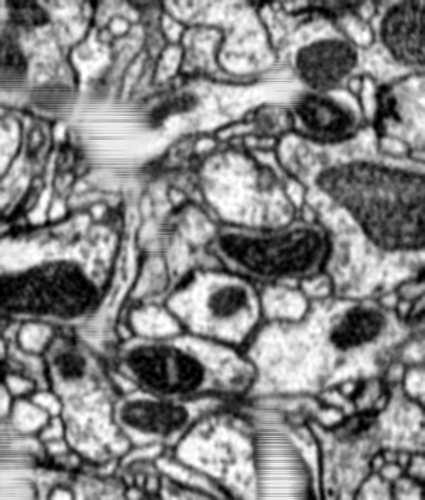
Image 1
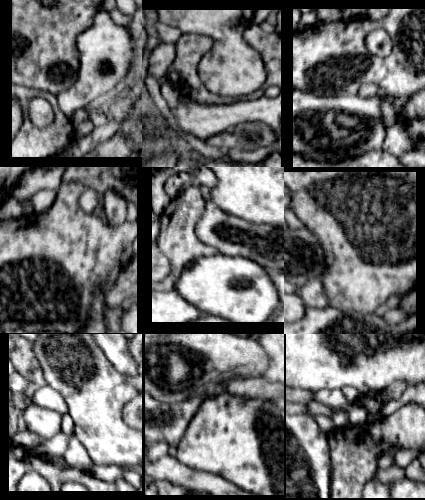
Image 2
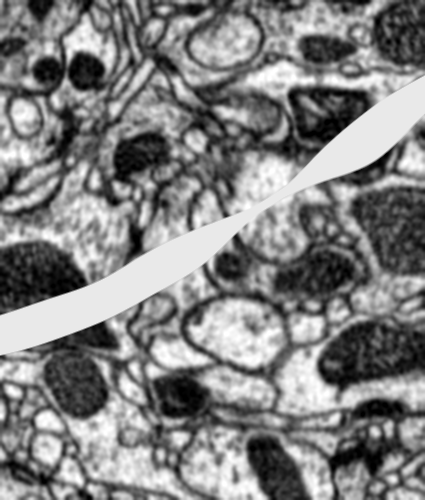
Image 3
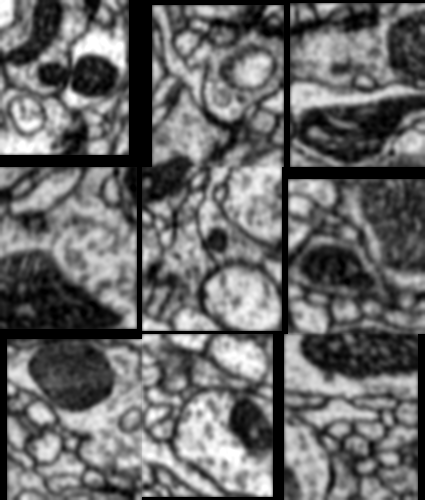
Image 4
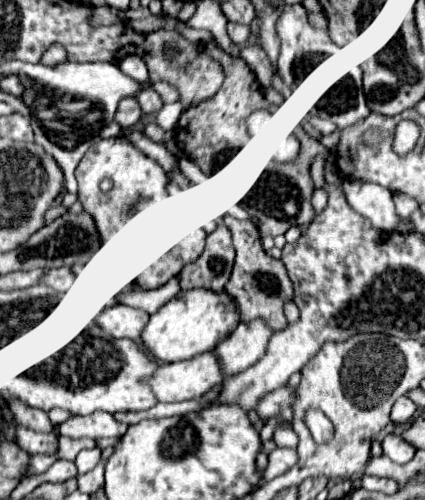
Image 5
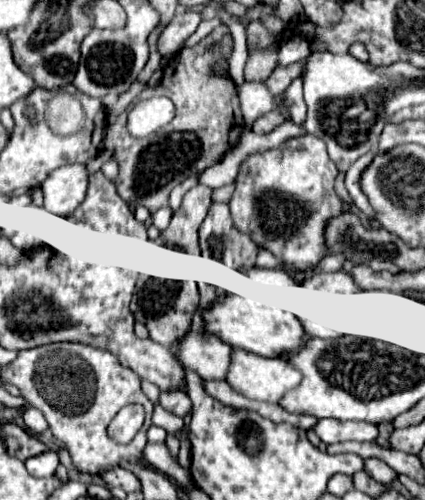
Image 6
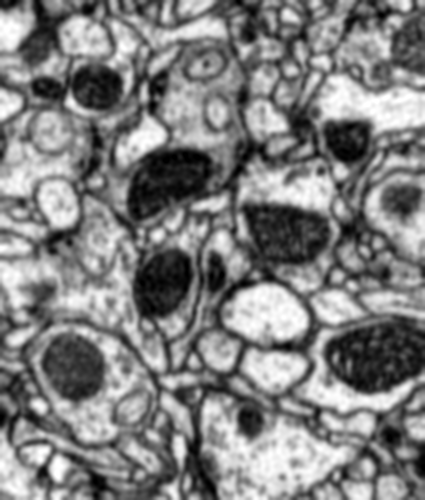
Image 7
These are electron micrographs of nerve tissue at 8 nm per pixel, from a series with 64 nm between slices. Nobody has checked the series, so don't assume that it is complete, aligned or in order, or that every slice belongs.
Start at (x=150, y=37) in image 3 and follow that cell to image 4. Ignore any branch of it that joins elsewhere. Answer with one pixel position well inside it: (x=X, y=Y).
(x=187, y=41)

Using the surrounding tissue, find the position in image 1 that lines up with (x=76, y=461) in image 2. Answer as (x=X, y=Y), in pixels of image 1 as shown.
(x=63, y=464)

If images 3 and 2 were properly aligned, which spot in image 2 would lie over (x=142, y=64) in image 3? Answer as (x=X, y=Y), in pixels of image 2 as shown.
(x=154, y=83)

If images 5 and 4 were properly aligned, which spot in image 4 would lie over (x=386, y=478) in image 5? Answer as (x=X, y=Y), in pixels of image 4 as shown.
(x=62, y=479)

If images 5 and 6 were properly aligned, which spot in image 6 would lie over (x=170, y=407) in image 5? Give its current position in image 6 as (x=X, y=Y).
(x=260, y=406)

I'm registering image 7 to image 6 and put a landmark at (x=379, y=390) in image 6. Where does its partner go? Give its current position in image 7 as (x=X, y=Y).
(x=381, y=374)

